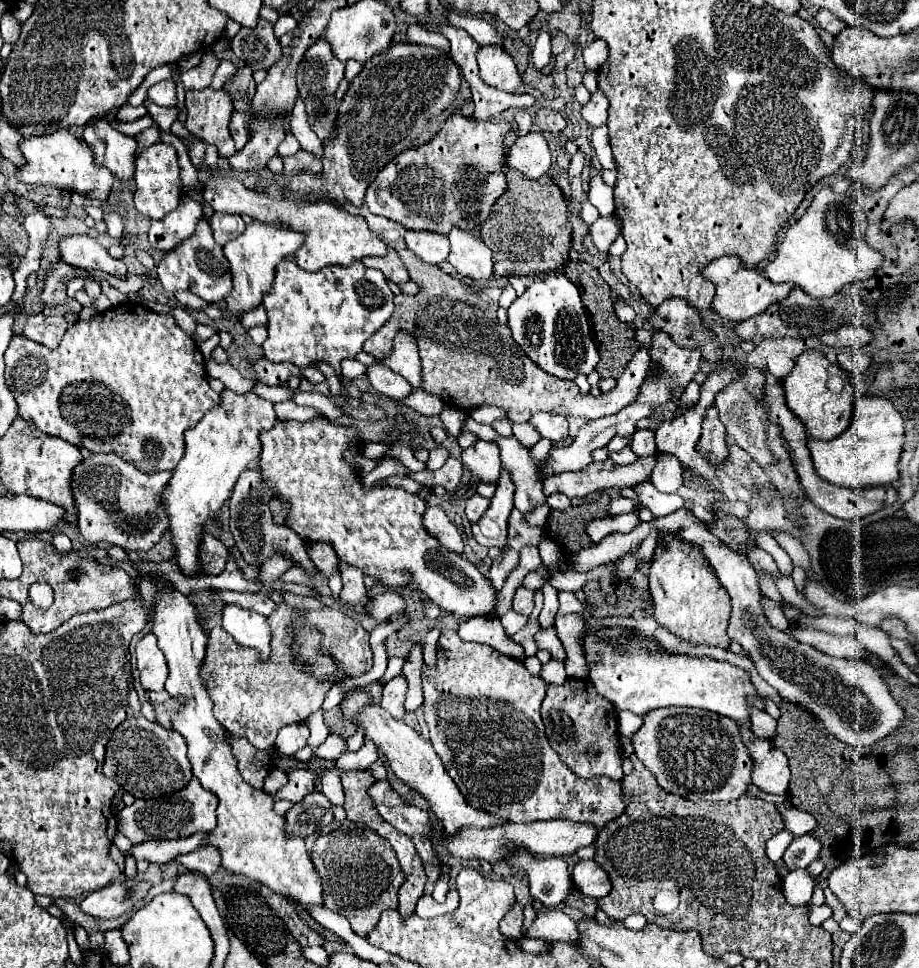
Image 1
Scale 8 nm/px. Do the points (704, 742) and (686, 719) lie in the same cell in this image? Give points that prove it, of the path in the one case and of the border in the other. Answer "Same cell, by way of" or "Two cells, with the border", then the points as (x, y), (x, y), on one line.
Same cell, by way of (703, 726)

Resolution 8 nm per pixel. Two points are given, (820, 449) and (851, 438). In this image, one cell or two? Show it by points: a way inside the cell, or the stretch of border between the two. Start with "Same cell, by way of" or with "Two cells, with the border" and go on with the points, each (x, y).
Same cell, by way of (836, 449)

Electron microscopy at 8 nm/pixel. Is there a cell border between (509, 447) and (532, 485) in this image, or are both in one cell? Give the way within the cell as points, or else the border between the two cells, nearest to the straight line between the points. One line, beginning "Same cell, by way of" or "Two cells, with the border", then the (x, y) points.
Same cell, by way of (523, 466)

